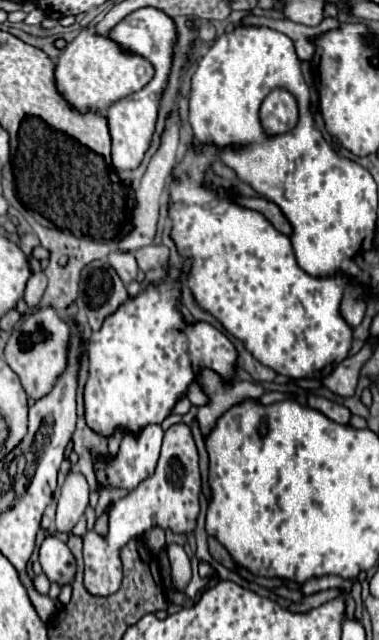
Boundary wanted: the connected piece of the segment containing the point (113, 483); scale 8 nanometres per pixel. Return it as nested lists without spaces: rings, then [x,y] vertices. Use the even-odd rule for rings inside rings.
[[[147,425],[147,429],[143,429],[143,433],[139,433],[139,437],[131,437],[131,435],[123,435],[121,447],[119,447],[119,455],[115,459],[107,459],[107,465],[103,459],[99,459],[95,463],[95,471],[97,471],[97,479],[101,485],[109,485],[109,487],[123,487],[123,489],[135,489],[141,481],[145,481],[147,477],[151,477],[155,473],[159,455],[161,455],[161,445],[163,445],[163,429],[159,425]]]

